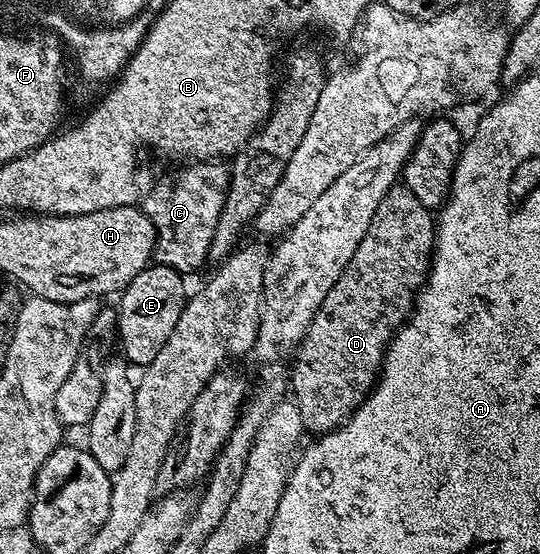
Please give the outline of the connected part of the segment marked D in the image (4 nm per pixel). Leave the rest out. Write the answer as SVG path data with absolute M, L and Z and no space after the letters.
M402 182L392 184L390 190L385 194L385 198L381 198L381 206L377 206L377 214L373 214L373 222L369 222L369 230L365 230L365 238L361 238L361 246L357 246L357 254L353 254L349 266L345 266L345 270L341 274L339 282L333 286L333 290L329 290L329 294L325 294L325 302L321 302L313 322L308 326L307 333L303 335L303 339L294 353L294 355L296 354L295 365L291 368L291 380L289 376L289 392L295 405L301 410L304 433L318 438L325 435L326 432L337 430L357 411L367 399L367 393L375 387L383 366L383 353L387 351L391 337L403 327L407 317L411 315L411 310L415 307L415 297L419 289L427 282L427 274L431 270L431 258L435 255L436 227L437 220L432 209L421 206L421 202L413 194L413 190L409 190Z

